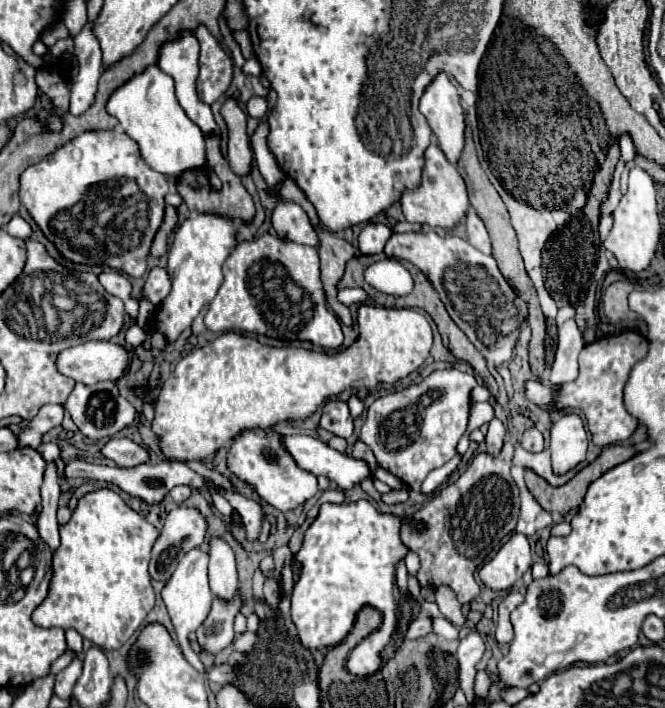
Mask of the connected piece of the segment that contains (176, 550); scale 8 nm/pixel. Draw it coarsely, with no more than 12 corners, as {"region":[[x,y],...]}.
{"region":[[195,508],[169,512],[149,562],[149,576],[167,582],[177,562],[205,538]]}

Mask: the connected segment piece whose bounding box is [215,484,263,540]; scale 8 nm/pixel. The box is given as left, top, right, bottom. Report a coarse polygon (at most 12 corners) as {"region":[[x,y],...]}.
{"region":[[215,490],[245,520],[247,538],[255,540],[261,528],[263,510],[255,500],[225,490]]}

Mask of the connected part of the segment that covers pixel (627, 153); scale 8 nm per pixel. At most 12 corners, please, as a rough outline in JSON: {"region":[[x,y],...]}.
{"region":[[631,134],[619,138],[621,158],[625,162],[633,160],[635,146]]}

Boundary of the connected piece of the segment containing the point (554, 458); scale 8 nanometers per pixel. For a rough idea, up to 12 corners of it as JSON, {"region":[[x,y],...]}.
{"region":[[573,412],[551,430],[555,474],[573,470],[587,454],[587,432]]}

